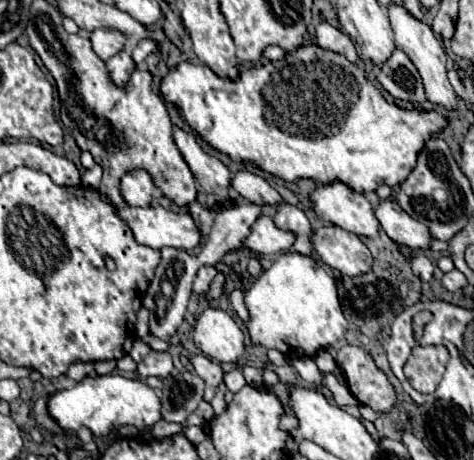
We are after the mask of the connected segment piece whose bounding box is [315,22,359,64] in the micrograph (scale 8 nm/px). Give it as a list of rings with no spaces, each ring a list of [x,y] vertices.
[[[321,22],[317,28],[315,28],[315,36],[317,36],[317,44],[325,50],[331,50],[335,54],[343,54],[349,62],[357,64],[359,62],[359,56],[355,52],[355,44],[351,42],[351,38],[347,34],[343,34],[341,30],[333,28],[331,24],[327,22]]]

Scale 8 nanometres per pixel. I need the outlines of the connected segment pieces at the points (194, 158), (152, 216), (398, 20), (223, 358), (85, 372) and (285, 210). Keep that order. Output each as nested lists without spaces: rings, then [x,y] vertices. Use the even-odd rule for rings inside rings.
[[[175,128],[173,136],[175,136],[175,142],[177,142],[177,148],[181,150],[189,168],[193,170],[193,176],[199,182],[199,186],[207,194],[217,194],[221,198],[229,198],[231,178],[233,178],[229,168],[223,166],[211,154],[203,152],[201,146],[197,144],[197,140],[193,138],[193,134],[187,134],[187,132]]]
[[[125,206],[125,208],[117,208],[117,214],[131,228],[133,238],[139,244],[145,244],[145,246],[155,248],[155,250],[159,250],[163,246],[173,246],[173,248],[179,248],[179,250],[191,250],[203,238],[201,232],[199,232],[199,228],[195,226],[193,218],[187,212],[175,214],[175,212],[165,210],[161,206],[157,206],[157,208],[153,208],[153,206],[147,206],[147,208],[131,208],[131,206]]]
[[[389,6],[389,20],[391,20],[391,28],[395,32],[395,44],[401,46],[401,50],[409,56],[409,60],[419,70],[429,102],[439,104],[447,110],[457,110],[457,94],[447,80],[447,68],[445,68],[447,54],[445,54],[441,42],[435,38],[433,30],[425,22],[415,20],[405,8],[399,8],[399,6]]]
[[[205,308],[195,322],[195,346],[217,362],[237,362],[243,358],[245,334],[231,314],[219,308]]]
[[[75,362],[75,364],[71,364],[71,368],[67,370],[67,376],[73,378],[75,382],[79,382],[79,380],[87,378],[91,372],[93,372],[93,364],[91,364],[91,362]]]
[[[283,204],[277,208],[273,222],[277,228],[295,234],[295,242],[293,242],[295,252],[305,254],[305,256],[309,256],[313,252],[313,244],[311,244],[311,236],[313,236],[311,232],[313,230],[311,230],[311,224],[309,224],[303,210],[289,206],[289,204]]]

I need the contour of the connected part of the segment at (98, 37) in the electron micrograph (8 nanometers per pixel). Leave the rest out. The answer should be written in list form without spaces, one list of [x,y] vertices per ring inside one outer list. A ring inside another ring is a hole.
[[[97,28],[91,32],[89,40],[93,42],[95,54],[103,60],[109,60],[115,52],[119,52],[119,48],[123,48],[123,36],[119,36],[113,28]]]

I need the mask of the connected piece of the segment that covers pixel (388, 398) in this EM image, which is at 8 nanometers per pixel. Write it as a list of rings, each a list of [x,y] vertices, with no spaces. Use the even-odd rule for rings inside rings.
[[[343,346],[341,350],[347,350],[347,358],[351,360],[351,366],[347,362],[347,368],[341,368],[345,372],[345,378],[347,378],[347,386],[351,390],[351,394],[365,406],[371,406],[375,412],[379,414],[385,414],[385,412],[391,412],[391,408],[395,406],[397,402],[397,392],[393,388],[393,384],[387,380],[385,372],[381,372],[371,354],[361,348],[361,346]],[[363,360],[363,362],[359,362]],[[353,364],[361,366],[363,368],[353,368]]]

